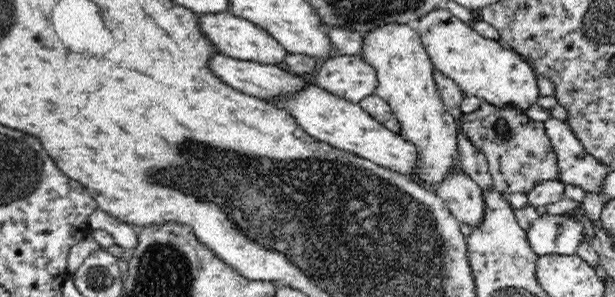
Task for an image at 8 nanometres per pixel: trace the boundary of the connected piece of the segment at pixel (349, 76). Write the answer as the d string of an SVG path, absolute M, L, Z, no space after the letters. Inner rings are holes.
M362 54L326 58L320 71L314 75L315 81L329 93L354 104L360 104L378 89L376 69L366 63Z

